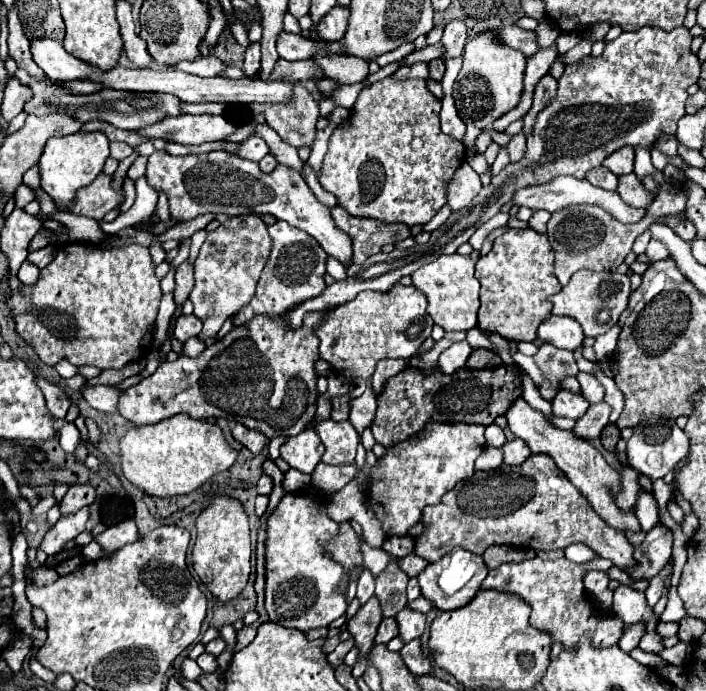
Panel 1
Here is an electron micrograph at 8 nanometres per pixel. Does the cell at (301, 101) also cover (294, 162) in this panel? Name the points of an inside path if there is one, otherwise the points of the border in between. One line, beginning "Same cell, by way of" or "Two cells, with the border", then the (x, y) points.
Two cells, with the border (266, 122), (267, 125), (270, 126), (270, 128), (273, 128), (280, 135), (280, 138), (286, 144), (290, 144), (290, 146), (293, 146), (297, 149)

